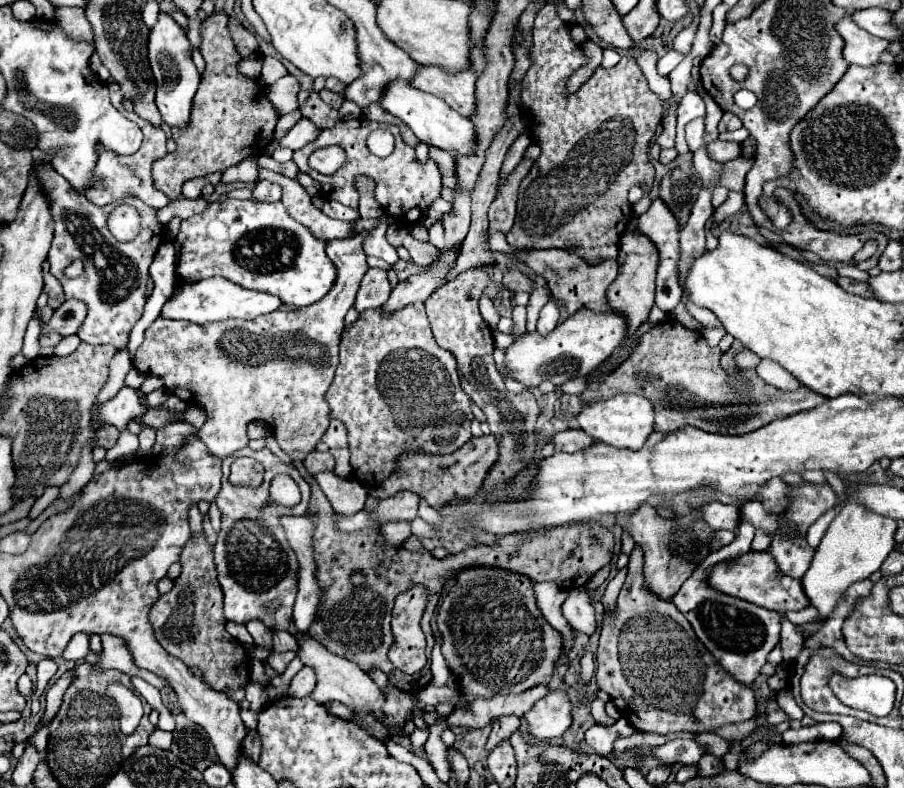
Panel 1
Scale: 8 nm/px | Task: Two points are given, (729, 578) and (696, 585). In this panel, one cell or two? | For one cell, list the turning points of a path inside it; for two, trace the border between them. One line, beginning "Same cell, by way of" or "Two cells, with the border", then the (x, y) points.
Two cells, with the border (751, 551), (737, 558), (737, 560), (714, 565), (708, 581), (718, 591), (726, 593), (726, 595), (745, 599), (758, 606)

